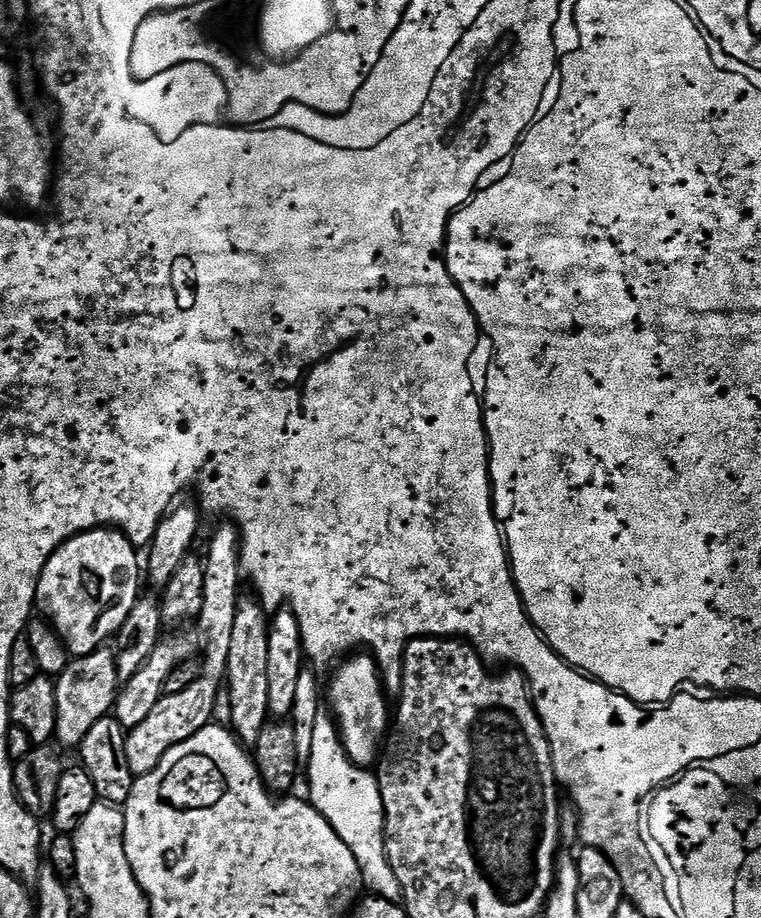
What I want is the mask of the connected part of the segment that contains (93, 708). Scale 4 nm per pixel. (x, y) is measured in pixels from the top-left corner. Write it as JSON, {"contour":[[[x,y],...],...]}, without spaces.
{"contour":[[[108,650],[92,652],[88,656],[69,659],[66,670],[55,677],[56,701],[58,702],[58,722],[56,723],[55,743],[64,748],[79,749],[82,738],[90,734],[94,722],[109,715],[115,709],[116,698],[122,687],[116,669],[117,657]]]}

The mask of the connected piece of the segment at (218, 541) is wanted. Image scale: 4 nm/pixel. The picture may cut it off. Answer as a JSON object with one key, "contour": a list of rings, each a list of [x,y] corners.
{"contour":[[[224,522],[224,525],[212,536],[212,541],[208,544],[208,558],[203,561],[204,565],[204,599],[202,610],[198,619],[198,631],[203,637],[202,644],[202,666],[201,676],[196,681],[186,686],[186,690],[179,691],[178,694],[164,695],[146,714],[146,718],[140,721],[140,725],[128,732],[126,742],[126,758],[130,758],[130,770],[136,777],[144,776],[150,770],[162,762],[162,758],[174,746],[186,742],[198,730],[202,730],[210,723],[213,723],[216,714],[216,700],[222,694],[222,689],[226,684],[228,674],[228,659],[230,658],[230,634],[234,634],[234,618],[236,617],[236,606],[240,592],[240,580],[242,581],[242,569],[240,567],[240,533],[237,525],[232,522]]]}

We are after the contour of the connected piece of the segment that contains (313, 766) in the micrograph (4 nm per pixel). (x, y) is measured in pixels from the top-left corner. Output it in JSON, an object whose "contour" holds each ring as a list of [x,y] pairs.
{"contour":[[[321,714],[314,726],[311,761],[306,776],[312,779],[310,802],[330,822],[331,826],[351,848],[360,866],[361,883],[371,893],[399,901],[401,886],[385,852],[384,807],[380,784],[373,771],[356,765],[348,757],[340,739],[338,725],[331,715]]]}

